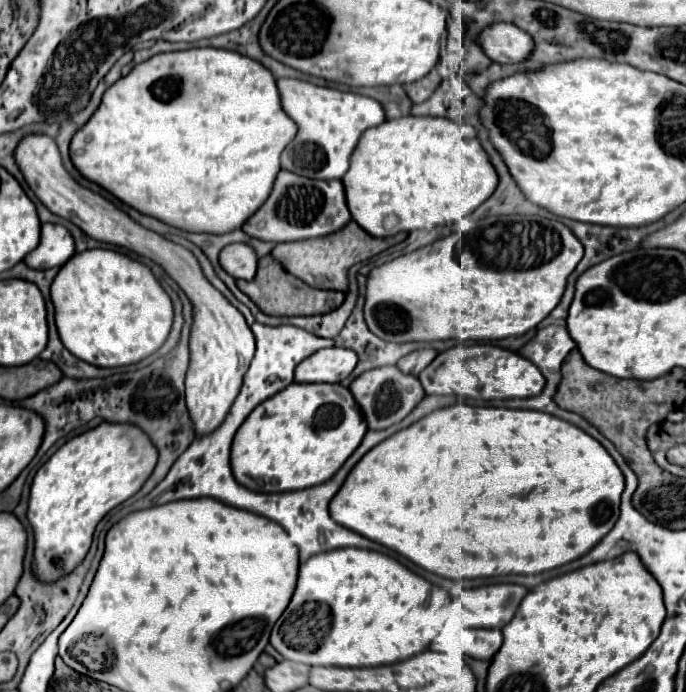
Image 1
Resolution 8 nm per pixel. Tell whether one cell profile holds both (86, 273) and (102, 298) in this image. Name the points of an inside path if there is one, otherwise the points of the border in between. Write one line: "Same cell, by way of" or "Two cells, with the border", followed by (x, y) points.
Same cell, by way of (90, 287)

